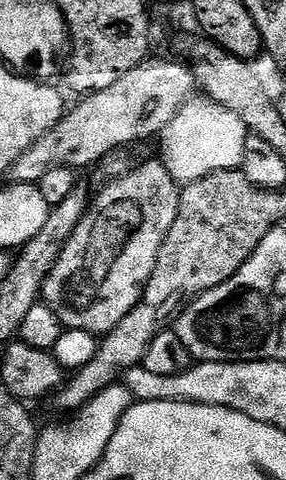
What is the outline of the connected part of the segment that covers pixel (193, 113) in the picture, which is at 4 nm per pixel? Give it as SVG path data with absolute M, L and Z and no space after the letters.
M194 96L182 105L180 112L176 112L168 128L162 130L160 158L175 182L195 182L212 172L239 169L247 137L248 128L242 123L240 116L236 116L236 112L228 112L228 108L205 96Z

